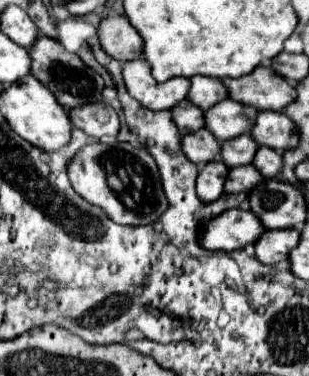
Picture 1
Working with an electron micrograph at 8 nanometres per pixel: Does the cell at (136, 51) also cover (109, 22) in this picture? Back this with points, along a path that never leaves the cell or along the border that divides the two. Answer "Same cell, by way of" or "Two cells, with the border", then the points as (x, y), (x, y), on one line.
Same cell, by way of (125, 30)

